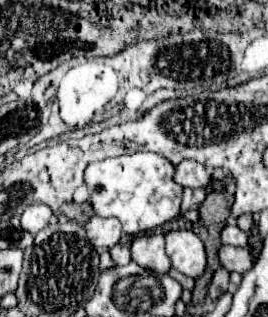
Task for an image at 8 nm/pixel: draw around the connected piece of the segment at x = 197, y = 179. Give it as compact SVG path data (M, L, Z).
M183 160L175 170L177 184L185 188L205 188L211 182L207 168L195 160Z

